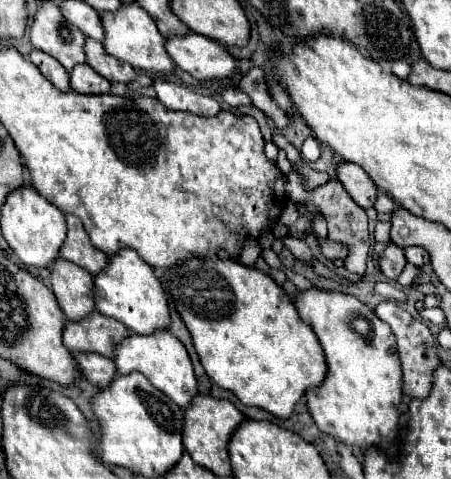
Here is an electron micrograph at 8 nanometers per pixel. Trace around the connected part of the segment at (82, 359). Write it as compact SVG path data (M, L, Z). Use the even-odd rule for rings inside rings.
M76 353L74 359L82 375L98 387L110 385L110 381L116 377L116 367L108 357L102 357L96 353Z

